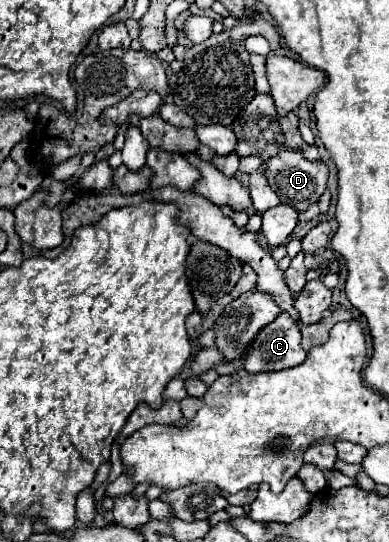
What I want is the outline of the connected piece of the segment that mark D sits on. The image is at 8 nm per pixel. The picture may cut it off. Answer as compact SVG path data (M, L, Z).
M284 150L266 162L266 176L268 176L270 188L274 188L280 202L302 212L310 204L316 204L320 200L320 196L324 194L326 182L328 182L328 166L320 160L316 160L316 162L306 160L300 150Z

